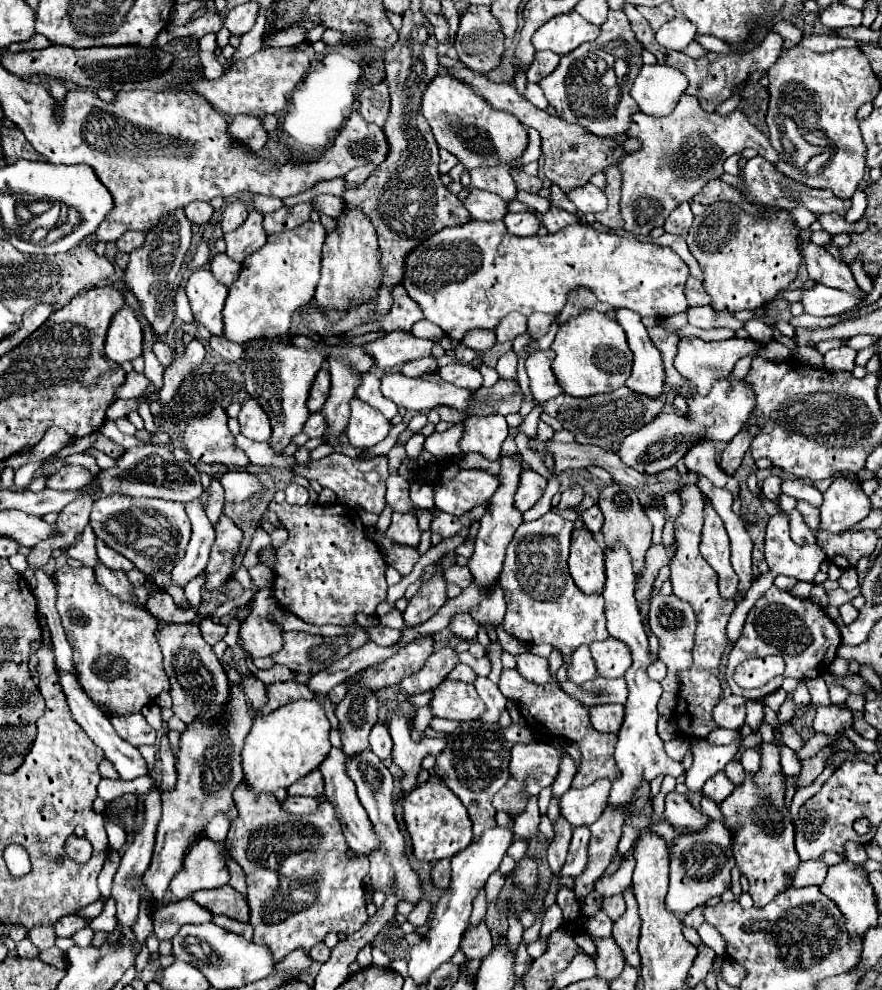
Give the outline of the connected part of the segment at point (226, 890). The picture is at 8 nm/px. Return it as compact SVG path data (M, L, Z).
M225 885L221 889L209 889L209 891L197 891L191 895L195 903L211 911L213 915L225 915L237 921L247 921L249 919L249 907L247 899L233 891L233 887Z

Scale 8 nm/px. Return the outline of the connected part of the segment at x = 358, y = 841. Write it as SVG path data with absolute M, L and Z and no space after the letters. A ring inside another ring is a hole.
M331 747L331 753L327 755L325 763L321 763L319 771L323 773L323 779L325 779L325 795L333 803L333 807L337 811L337 817L339 817L339 821L343 825L343 833L347 837L347 845L355 853L367 857L369 851L373 851L373 847L377 847L377 835L373 835L373 823L369 823L369 815L365 815L365 809L361 807L361 801L357 799L355 785L345 773L345 761L347 761L345 753L341 749Z

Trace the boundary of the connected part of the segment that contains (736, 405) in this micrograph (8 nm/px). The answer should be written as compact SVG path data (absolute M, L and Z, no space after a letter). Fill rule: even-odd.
M673 365L665 367L665 371L667 371L667 383L689 389L687 415L683 415L683 417L675 415L675 413L657 415L655 421L647 423L645 427L637 429L635 433L631 433L629 437L621 439L615 445L621 461L643 475L657 475L663 469L675 467L677 461L681 461L685 457L685 451L689 451L689 447L693 447L693 443L697 443L697 439L729 443L749 421L751 411L757 403L753 387L749 387L745 381L729 381L729 377L717 379L713 383L709 395L697 395L697 387L687 383L687 379L681 379L681 375L673 369Z

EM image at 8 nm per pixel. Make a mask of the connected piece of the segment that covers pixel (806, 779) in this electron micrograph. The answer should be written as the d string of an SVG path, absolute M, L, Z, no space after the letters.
M823 747L813 759L805 759L803 761L803 769L799 773L799 787L811 785L815 781L815 777L825 769L825 759L831 755L829 747Z

